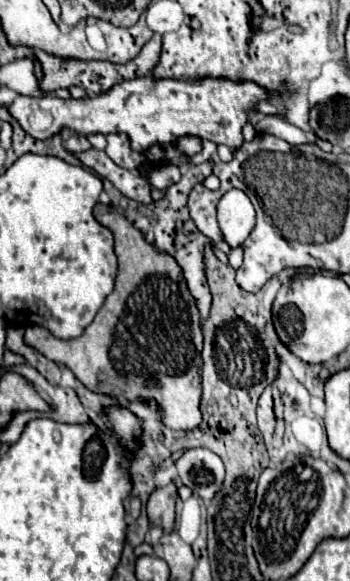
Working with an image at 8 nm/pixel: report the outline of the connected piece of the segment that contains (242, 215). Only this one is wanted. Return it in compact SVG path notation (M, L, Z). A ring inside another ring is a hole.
M230 189L218 203L218 223L224 233L224 241L230 247L238 247L250 235L256 225L256 211L248 195L240 189Z

